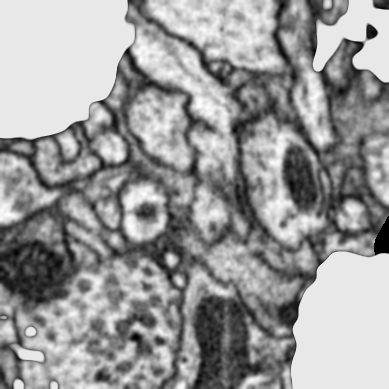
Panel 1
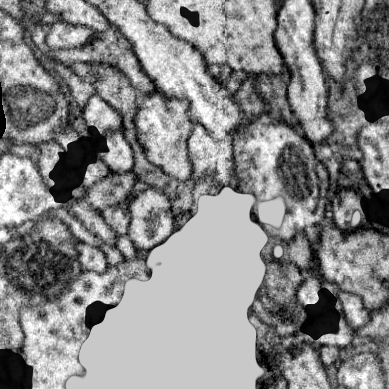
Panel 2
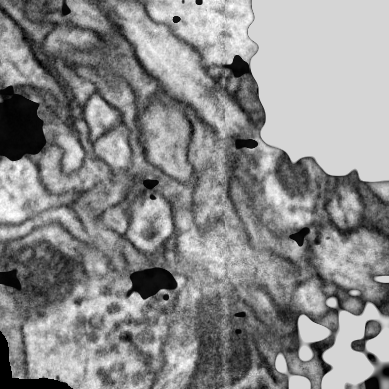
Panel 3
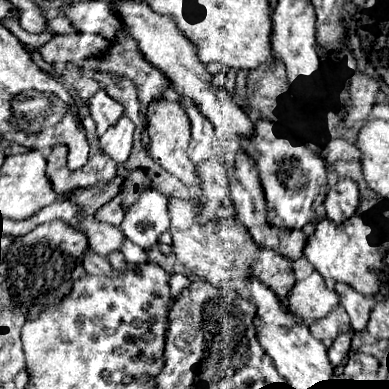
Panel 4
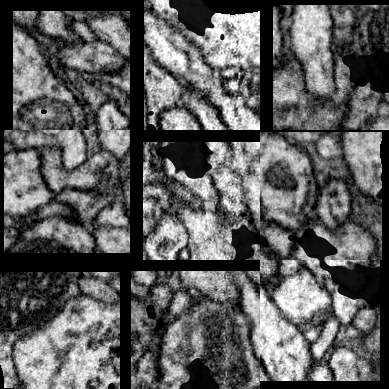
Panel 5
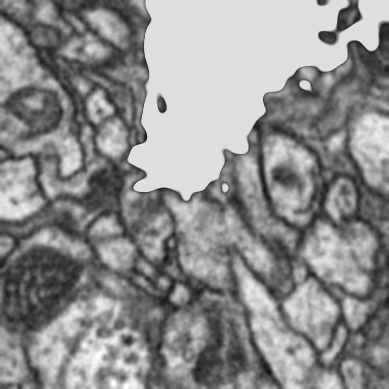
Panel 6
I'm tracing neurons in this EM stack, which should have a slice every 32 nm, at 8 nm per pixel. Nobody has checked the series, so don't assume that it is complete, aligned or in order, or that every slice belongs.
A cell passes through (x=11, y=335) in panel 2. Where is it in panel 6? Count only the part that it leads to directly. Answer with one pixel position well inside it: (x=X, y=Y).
(x=45, y=268)

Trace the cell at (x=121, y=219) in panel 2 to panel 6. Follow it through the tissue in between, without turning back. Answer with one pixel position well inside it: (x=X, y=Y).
(x=107, y=226)

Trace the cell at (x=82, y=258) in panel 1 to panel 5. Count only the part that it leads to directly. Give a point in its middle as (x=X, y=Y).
(x=88, y=285)

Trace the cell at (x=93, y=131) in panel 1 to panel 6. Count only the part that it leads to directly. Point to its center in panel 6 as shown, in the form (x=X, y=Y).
(x=99, y=109)

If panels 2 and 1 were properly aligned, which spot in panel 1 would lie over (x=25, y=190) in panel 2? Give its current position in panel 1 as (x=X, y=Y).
(x=20, y=187)

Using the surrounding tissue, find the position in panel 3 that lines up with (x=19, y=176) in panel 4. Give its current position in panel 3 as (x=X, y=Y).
(x=10, y=181)

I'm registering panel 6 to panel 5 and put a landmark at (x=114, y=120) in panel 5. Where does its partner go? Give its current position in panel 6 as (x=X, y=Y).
(x=102, y=109)

